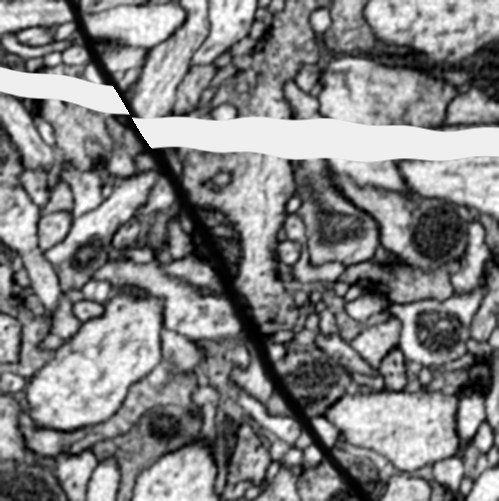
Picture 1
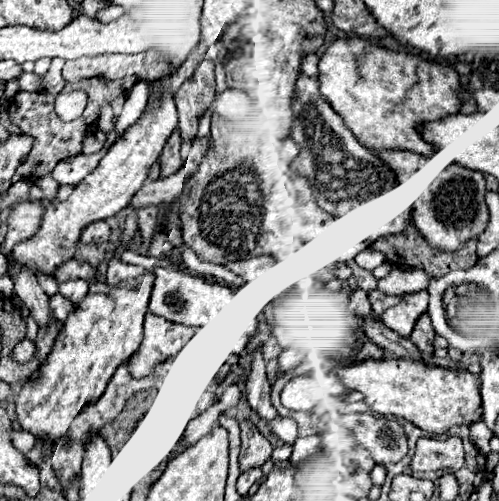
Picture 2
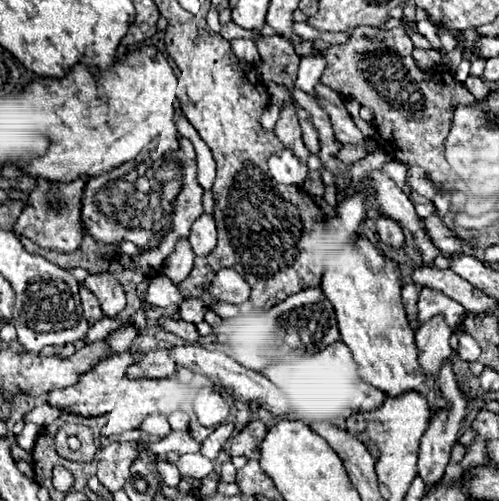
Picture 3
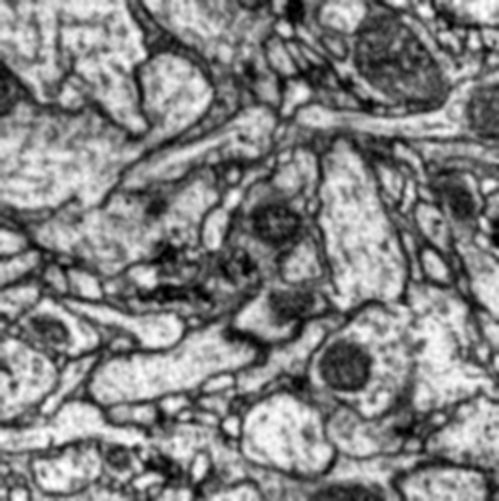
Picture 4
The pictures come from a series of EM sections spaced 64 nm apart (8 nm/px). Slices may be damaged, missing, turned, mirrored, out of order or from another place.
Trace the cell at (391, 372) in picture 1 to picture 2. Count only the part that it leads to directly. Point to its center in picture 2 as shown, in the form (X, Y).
(422, 337)

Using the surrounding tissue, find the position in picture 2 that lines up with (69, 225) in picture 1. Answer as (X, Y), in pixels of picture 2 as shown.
(35, 219)

